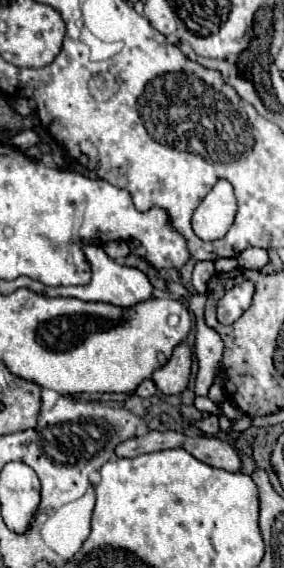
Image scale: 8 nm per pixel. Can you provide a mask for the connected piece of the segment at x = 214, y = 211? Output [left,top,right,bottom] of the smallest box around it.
[192,180,236,240]

